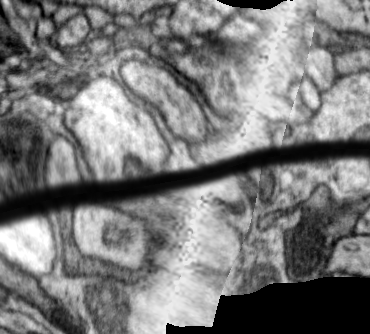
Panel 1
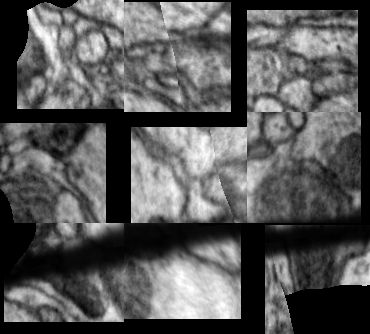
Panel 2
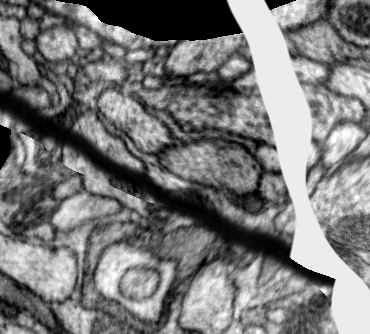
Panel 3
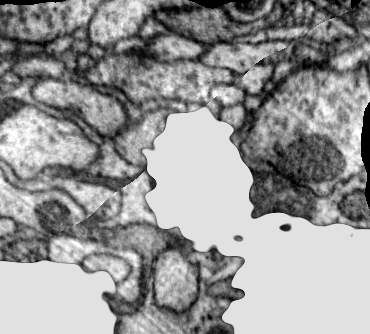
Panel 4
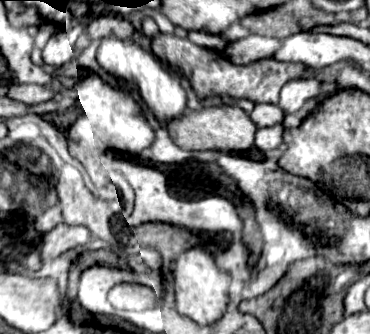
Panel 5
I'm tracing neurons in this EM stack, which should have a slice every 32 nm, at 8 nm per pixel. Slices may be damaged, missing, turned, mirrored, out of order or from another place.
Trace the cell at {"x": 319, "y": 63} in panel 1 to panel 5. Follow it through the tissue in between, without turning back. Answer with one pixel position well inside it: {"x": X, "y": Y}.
{"x": 296, "y": 93}

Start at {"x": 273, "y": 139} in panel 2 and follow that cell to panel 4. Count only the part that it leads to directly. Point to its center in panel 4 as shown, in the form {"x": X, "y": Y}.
{"x": 233, "y": 119}

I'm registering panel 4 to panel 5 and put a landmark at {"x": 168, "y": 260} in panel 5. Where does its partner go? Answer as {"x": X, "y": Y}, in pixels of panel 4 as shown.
{"x": 151, "y": 259}

